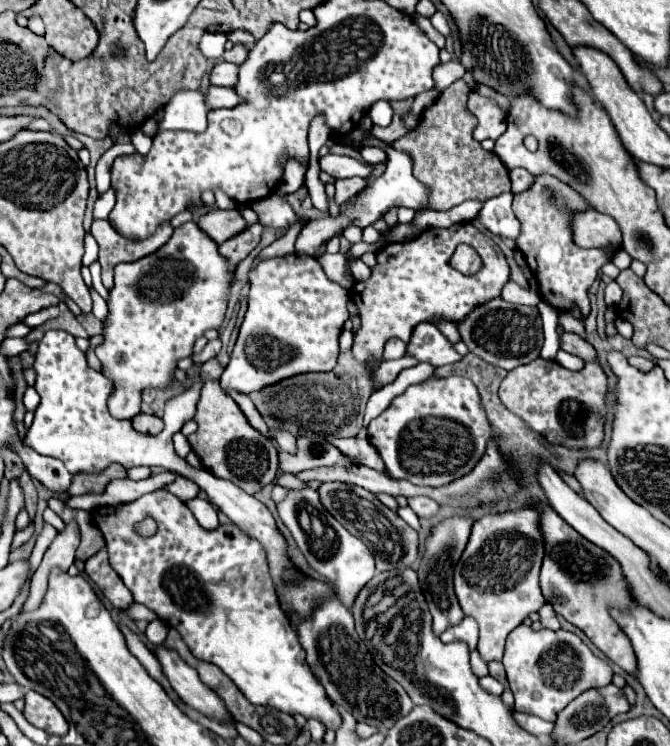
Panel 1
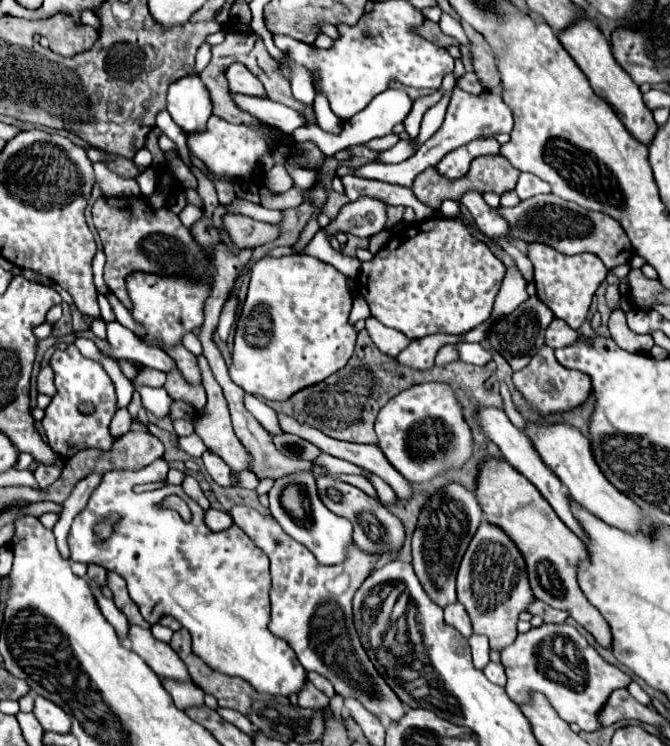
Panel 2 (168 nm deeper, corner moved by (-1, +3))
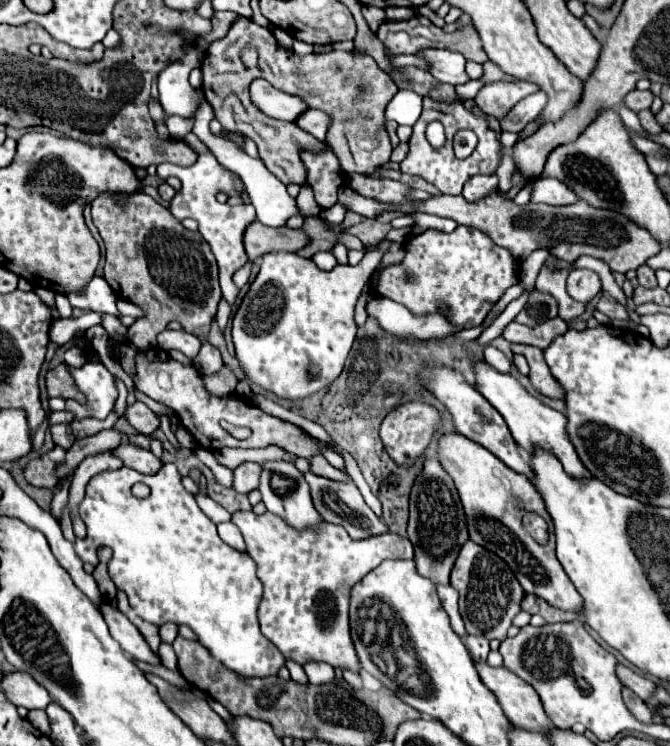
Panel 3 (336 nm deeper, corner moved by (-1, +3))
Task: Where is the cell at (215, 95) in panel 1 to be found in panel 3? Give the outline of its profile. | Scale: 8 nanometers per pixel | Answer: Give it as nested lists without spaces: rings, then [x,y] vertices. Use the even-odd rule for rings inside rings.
[[[307,110],[305,112],[305,116],[301,116],[299,120],[297,120],[297,126],[299,128],[303,128],[305,132],[309,132],[309,134],[313,134],[317,140],[325,140],[325,136],[327,136],[327,130],[329,130],[329,124],[331,124],[331,118],[329,118],[329,114],[325,114],[325,112],[321,112],[321,110]]]

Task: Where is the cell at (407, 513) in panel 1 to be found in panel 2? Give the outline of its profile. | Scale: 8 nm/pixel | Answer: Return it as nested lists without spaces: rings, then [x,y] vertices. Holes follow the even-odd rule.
[[[371,476],[369,478],[371,480],[371,484],[375,486],[375,490],[377,490],[377,494],[379,494],[379,500],[381,502],[385,502],[385,504],[395,504],[395,500],[397,500],[397,496],[395,496],[395,492],[381,480],[381,478],[377,478],[377,476]]]

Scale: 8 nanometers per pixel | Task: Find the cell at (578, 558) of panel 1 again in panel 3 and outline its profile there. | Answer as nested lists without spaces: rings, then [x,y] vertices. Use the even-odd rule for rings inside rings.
[[[451,432],[439,438],[437,446],[437,458],[445,472],[453,478],[455,488],[459,492],[461,504],[465,508],[467,528],[469,528],[469,540],[487,548],[489,552],[497,554],[505,564],[511,568],[511,572],[517,576],[521,588],[525,592],[543,596],[549,604],[555,604],[563,610],[579,612],[581,608],[581,596],[575,592],[573,582],[569,576],[565,576],[565,570],[561,568],[559,560],[555,558],[555,536],[553,536],[553,524],[545,510],[545,504],[541,496],[537,494],[533,482],[527,476],[521,476],[519,472],[513,472],[511,468],[505,468],[501,460],[497,460],[487,448],[479,446],[477,442],[471,442],[469,438]],[[527,512],[539,514],[547,526],[549,526],[549,544],[541,546],[537,544],[521,526],[521,518]]]

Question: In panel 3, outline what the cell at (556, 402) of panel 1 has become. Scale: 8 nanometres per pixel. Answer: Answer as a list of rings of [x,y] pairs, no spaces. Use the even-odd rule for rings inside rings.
[[[511,344],[511,352],[513,354],[521,354],[525,356],[525,360],[529,362],[529,380],[531,384],[549,398],[563,398],[563,388],[557,384],[557,380],[551,376],[545,360],[543,360],[543,350],[533,348],[533,346],[519,346],[519,344]]]

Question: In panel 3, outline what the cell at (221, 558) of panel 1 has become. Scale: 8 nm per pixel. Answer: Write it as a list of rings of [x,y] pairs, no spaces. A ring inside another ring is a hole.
[[[165,464],[153,476],[139,474],[127,466],[93,476],[85,486],[85,498],[79,504],[79,516],[87,526],[87,536],[77,538],[73,534],[67,506],[57,520],[63,536],[73,542],[77,556],[83,562],[91,562],[93,566],[99,564],[99,546],[109,546],[113,550],[113,556],[107,562],[109,576],[115,582],[117,590],[123,590],[127,594],[129,604],[137,612],[137,616],[157,626],[165,622],[191,626],[191,630],[199,636],[199,642],[213,654],[213,658],[241,676],[275,676],[285,664],[281,652],[277,652],[277,648],[273,648],[273,644],[269,644],[269,640],[265,640],[259,630],[257,606],[263,596],[263,584],[257,578],[257,564],[251,560],[251,556],[233,550],[219,538],[217,526],[201,512],[195,496],[183,488],[181,474],[177,472],[175,464]],[[138,482],[151,488],[151,494],[147,498],[133,496],[131,486]]]

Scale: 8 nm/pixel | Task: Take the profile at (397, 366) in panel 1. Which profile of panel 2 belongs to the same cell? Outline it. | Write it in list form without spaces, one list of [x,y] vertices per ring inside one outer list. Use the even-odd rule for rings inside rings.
[[[435,334],[435,336],[427,336],[421,340],[411,342],[399,356],[397,362],[409,368],[417,368],[417,370],[427,370],[433,366],[435,354],[441,346],[445,346],[445,342],[461,342],[459,336],[445,336],[445,334]]]

